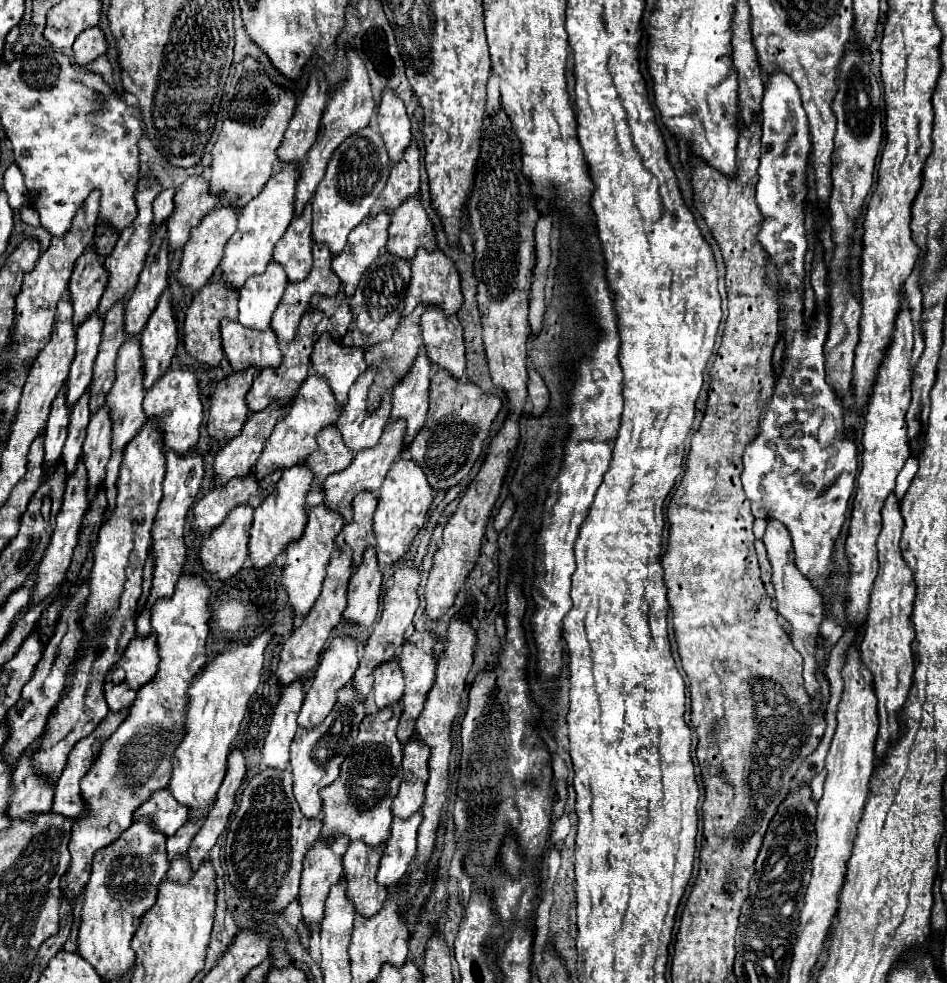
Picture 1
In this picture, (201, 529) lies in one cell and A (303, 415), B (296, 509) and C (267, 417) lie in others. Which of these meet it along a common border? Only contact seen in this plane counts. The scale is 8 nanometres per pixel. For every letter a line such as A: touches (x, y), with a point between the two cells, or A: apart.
A: touches (262, 478)
B: touches (261, 502)
C: touches (231, 479)

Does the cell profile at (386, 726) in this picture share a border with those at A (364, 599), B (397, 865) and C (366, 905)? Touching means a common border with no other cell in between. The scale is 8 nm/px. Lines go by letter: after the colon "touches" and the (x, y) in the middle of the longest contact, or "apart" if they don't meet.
A: apart
B: touches (388, 832)
C: touches (366, 844)

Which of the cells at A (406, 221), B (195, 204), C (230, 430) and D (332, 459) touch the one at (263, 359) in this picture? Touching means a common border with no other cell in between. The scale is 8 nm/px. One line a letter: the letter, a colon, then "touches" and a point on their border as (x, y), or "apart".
A: apart
B: apart
C: touches (246, 369)
D: apart

